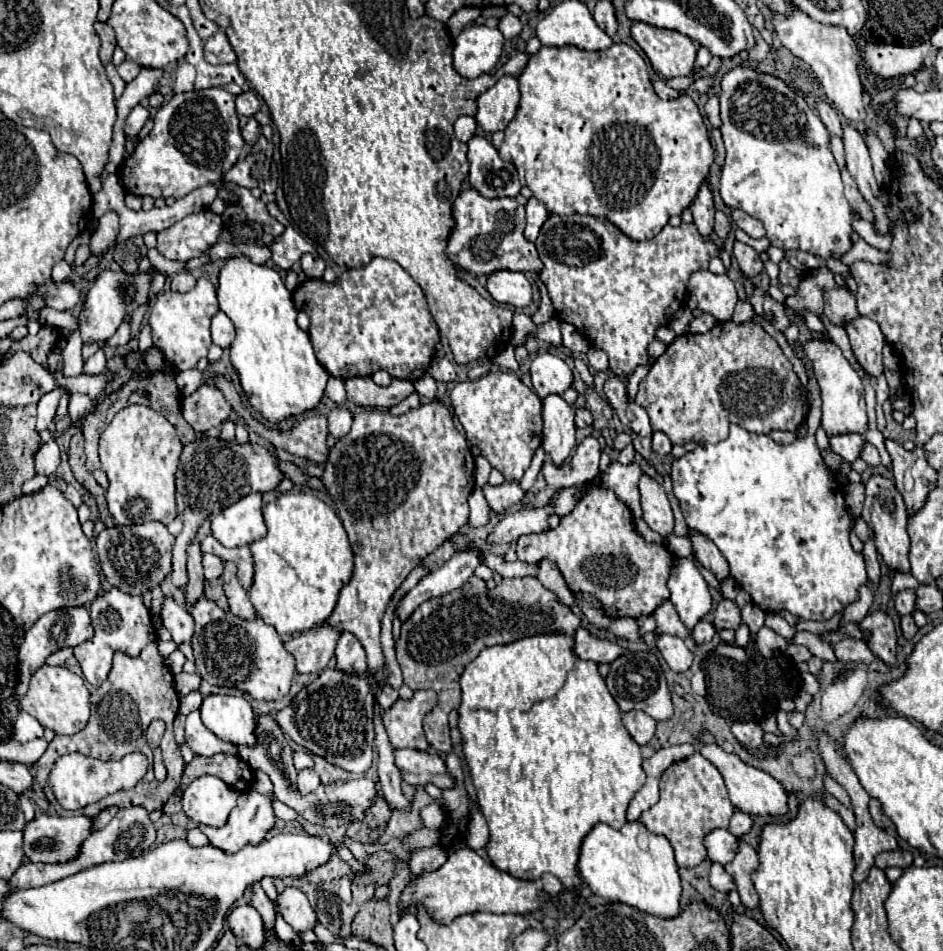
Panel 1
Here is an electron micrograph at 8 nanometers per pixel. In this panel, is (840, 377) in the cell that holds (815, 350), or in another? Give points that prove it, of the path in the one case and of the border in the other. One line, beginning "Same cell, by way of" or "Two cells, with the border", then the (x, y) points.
Same cell, by way of (831, 361)

